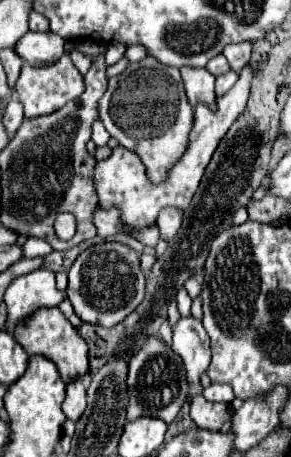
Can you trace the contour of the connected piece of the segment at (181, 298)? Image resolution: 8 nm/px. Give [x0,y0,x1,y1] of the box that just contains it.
[176,288,192,316]

